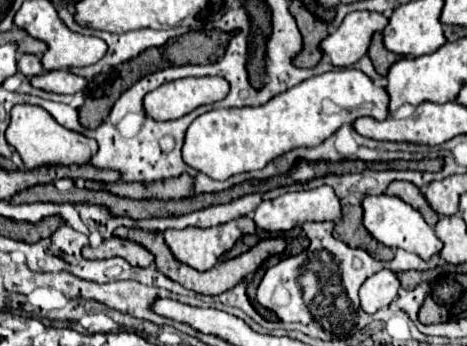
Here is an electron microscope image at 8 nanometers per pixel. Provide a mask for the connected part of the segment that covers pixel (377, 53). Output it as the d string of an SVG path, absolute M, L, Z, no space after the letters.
M374 41L370 45L370 51L368 53L370 53L372 63L374 63L374 67L376 67L376 71L380 75L388 75L388 69L398 61L398 59L392 59L392 53L384 47L382 41Z

